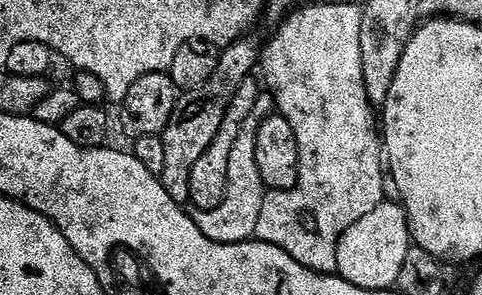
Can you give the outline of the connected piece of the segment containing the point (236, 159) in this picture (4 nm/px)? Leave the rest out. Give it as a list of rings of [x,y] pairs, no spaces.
[[[270,92],[260,93],[257,104],[253,104],[253,112],[245,120],[237,140],[233,140],[233,149],[229,156],[229,180],[225,188],[225,200],[212,210],[195,210],[193,217],[197,228],[209,240],[221,244],[237,244],[250,242],[257,232],[257,219],[261,217],[261,204],[265,197],[265,187],[261,180],[261,172],[257,169],[257,131],[259,123],[276,113],[275,97]]]

